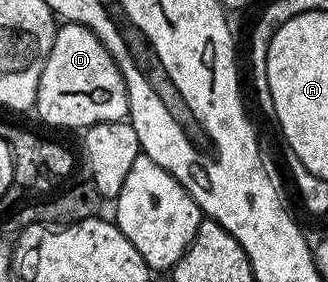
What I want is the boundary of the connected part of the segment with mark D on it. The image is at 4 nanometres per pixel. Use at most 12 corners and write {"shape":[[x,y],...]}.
{"shape":[[62,22],[35,112],[84,129],[129,113],[125,79],[83,25]]}

